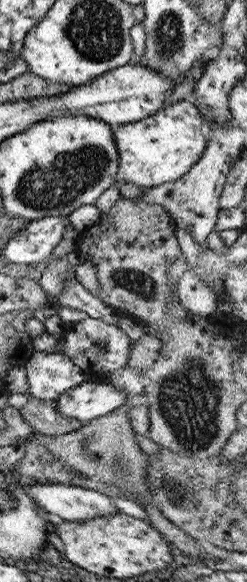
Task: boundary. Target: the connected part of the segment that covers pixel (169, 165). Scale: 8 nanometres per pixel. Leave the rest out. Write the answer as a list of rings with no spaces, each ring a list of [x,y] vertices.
[[[185,99],[160,109],[153,116],[142,118],[140,121],[115,126],[112,130],[119,154],[118,172],[115,174],[113,185],[118,183],[133,183],[139,187],[155,187],[169,181],[175,181],[185,175],[199,160],[210,142],[205,130],[202,114],[190,99]]]

